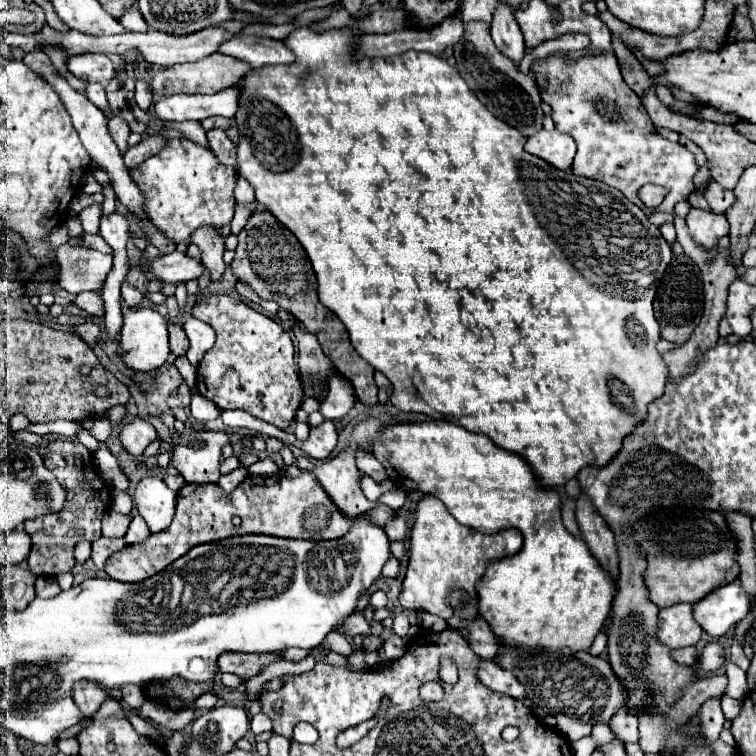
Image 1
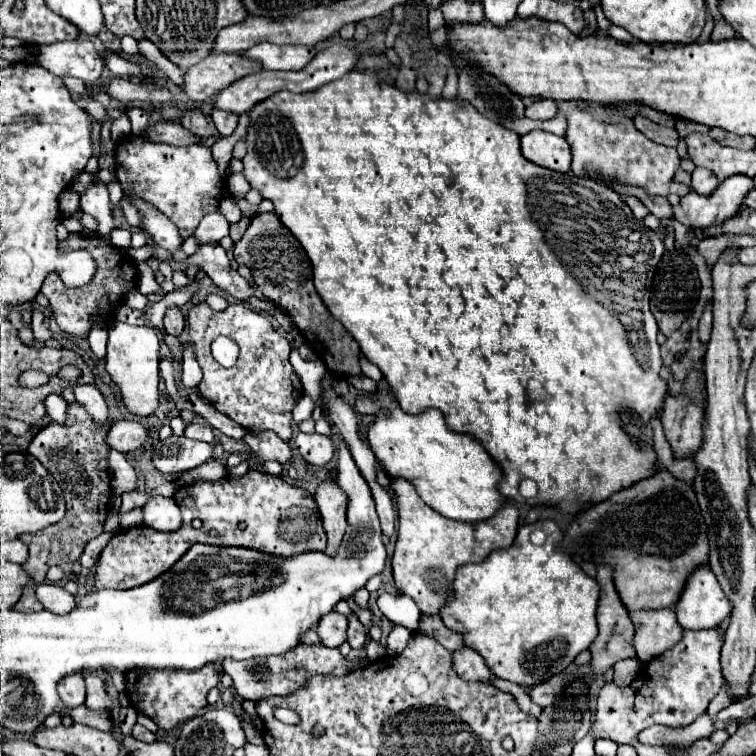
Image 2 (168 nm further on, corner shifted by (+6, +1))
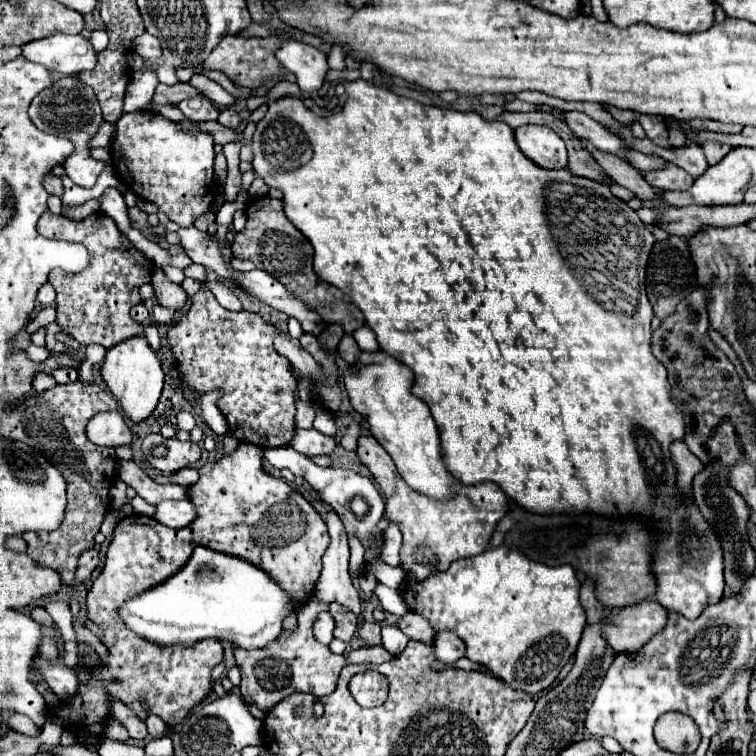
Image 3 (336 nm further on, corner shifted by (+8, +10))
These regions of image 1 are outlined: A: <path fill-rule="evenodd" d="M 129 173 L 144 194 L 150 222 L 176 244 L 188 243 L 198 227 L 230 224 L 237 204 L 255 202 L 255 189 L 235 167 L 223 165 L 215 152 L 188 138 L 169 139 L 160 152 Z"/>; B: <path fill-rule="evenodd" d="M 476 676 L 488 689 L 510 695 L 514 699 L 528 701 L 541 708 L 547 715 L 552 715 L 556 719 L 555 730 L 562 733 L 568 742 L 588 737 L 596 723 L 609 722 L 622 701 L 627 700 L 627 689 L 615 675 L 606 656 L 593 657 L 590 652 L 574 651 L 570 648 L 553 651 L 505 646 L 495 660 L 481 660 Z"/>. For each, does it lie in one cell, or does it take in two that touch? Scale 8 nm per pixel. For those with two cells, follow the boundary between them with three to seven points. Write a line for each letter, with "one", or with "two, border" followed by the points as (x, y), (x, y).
A: two, border (237, 174), (233, 188), (236, 204)
B: two, border (495, 660), (503, 669), (509, 670), (523, 686), (527, 700)

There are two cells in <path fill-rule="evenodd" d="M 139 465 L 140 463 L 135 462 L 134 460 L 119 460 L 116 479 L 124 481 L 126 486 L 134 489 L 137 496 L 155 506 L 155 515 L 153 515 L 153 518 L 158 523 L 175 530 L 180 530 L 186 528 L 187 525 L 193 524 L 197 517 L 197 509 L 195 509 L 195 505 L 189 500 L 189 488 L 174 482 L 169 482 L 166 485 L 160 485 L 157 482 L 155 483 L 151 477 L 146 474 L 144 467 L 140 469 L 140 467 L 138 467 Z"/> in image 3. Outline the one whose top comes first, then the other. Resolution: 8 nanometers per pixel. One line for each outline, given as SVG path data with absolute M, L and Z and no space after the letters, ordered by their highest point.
M134 460L120 461L117 468L116 479L124 481L126 486L134 489L137 496L146 500L147 503L155 506L164 500L184 500L189 499L189 488L174 482L160 485L155 483L146 474L144 467L138 467L140 463Z
M164 500L155 505L153 518L170 529L180 530L193 524L197 517L197 509L189 500Z

